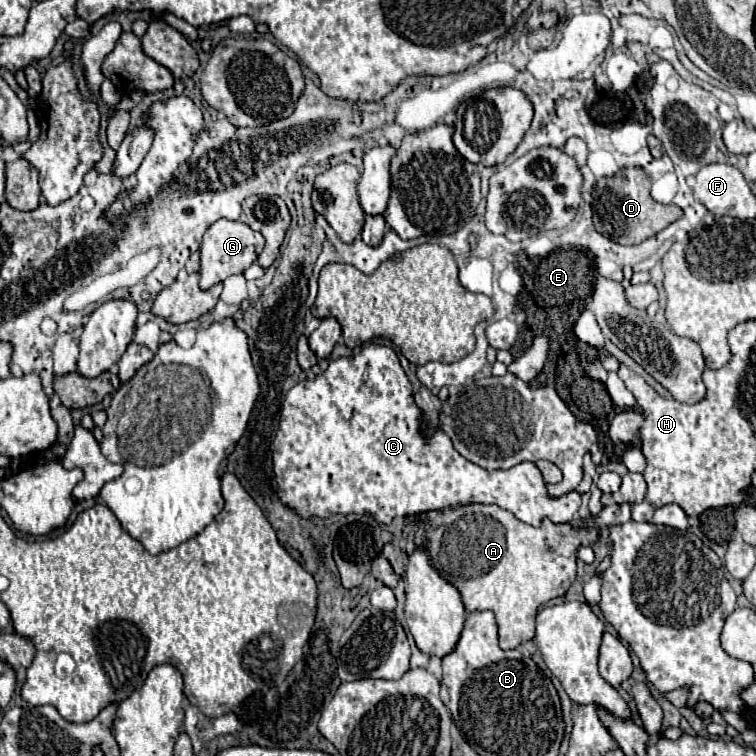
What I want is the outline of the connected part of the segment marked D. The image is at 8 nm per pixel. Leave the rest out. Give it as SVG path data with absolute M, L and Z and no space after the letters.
M628 167L612 177L596 181L592 197L594 197L592 211L596 231L620 245L642 243L644 239L660 233L664 227L682 217L680 207L662 205L650 197L650 177L640 167Z

